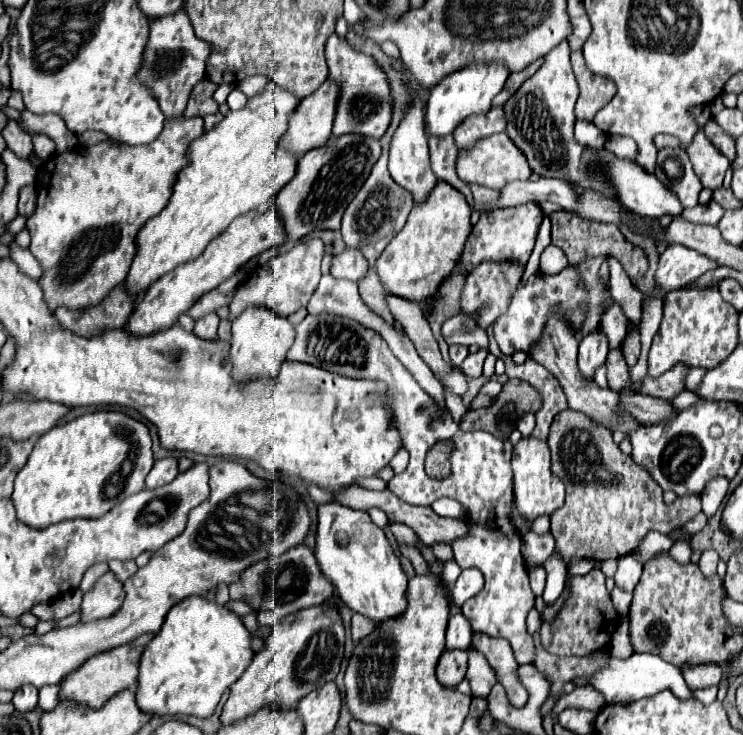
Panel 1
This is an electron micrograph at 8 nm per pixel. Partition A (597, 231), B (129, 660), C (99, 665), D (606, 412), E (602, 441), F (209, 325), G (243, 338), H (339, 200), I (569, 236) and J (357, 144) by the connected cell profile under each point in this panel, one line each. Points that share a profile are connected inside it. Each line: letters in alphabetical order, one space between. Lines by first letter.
A I
B C
D
E
F
G
H J

